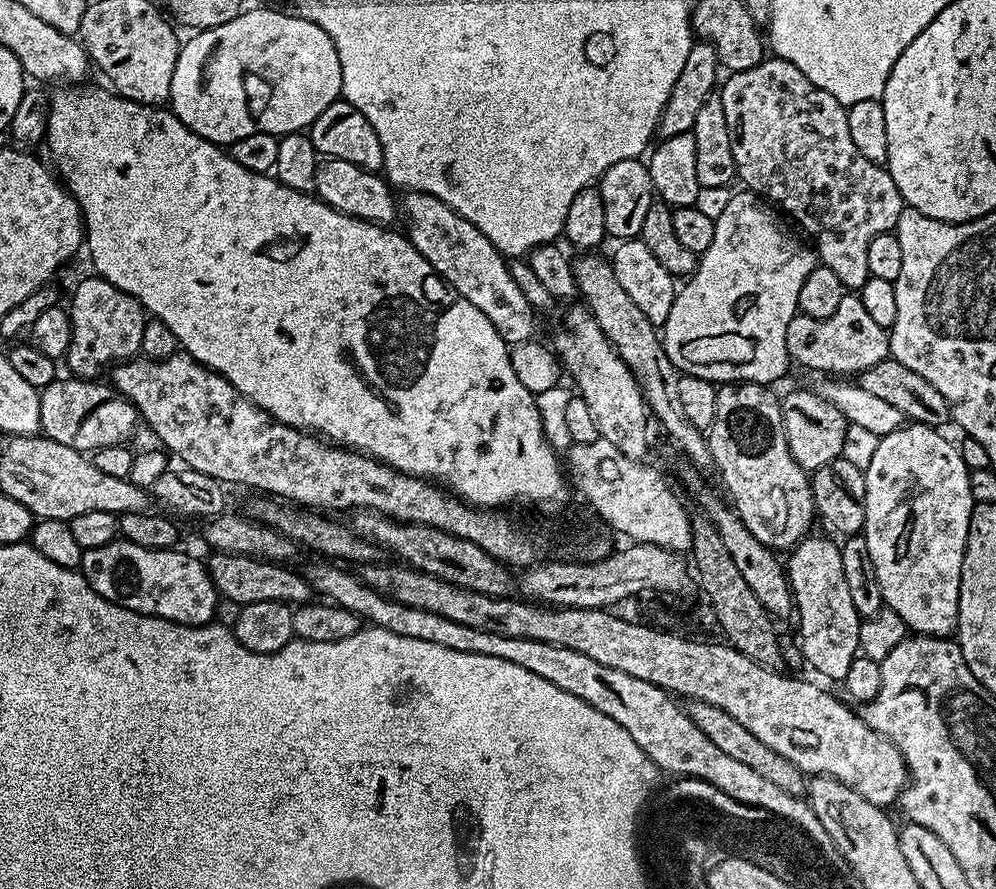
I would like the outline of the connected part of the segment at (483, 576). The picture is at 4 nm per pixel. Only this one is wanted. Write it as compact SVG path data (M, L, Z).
M356 510L351 513L350 527L362 538L375 544L385 553L393 552L397 561L403 562L419 572L430 574L434 578L442 578L442 582L454 582L454 586L462 586L462 590L474 590L487 596L511 597L514 592L514 576L507 567L482 550L482 546L474 546L474 542L466 542L466 538L458 538L454 534L446 534L446 530L438 530L425 524L404 524L401 520L391 520L380 512Z

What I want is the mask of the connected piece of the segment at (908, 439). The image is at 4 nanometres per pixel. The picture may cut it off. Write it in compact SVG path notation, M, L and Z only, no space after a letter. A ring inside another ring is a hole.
M915 422L905 423L904 427L899 432L891 432L880 437L878 446L876 447L876 456L870 458L870 466L864 469L864 481L866 482L866 498L864 499L864 530L862 535L866 540L866 547L870 554L870 561L873 562L873 568L877 574L877 584L881 590L881 598L883 603L890 610L894 610L894 614L898 614L898 618L902 618L902 622L906 622L906 626L913 632L922 636L942 636L945 638L951 637L956 631L956 623L958 622L958 602L960 601L960 579L962 578L962 562L964 561L964 551L968 545L968 531L970 530L970 518L972 517L972 509L974 501L972 498L972 487L970 486L970 470L966 466L966 462L962 458L959 447L955 443L951 444L946 437L943 436L943 431L937 430L935 427L927 424L917 424Z

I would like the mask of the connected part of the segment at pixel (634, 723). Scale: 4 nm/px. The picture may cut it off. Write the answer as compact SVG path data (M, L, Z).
M336 562L318 563L322 564L306 565L302 568L302 575L313 593L327 603L350 610L373 628L390 630L390 634L402 634L402 638L434 642L434 646L446 646L446 650L458 650L461 654L506 658L506 662L514 662L514 666L522 666L522 670L530 670L530 674L538 674L538 678L554 682L558 690L566 690L566 694L582 698L582 702L594 706L594 710L602 710L606 718L614 718L614 722L618 722L618 726L622 726L622 730L626 730L626 734L630 734L630 738L642 746L644 753L655 762L661 773L673 772L672 776L676 778L704 780L736 802L761 808L772 816L791 821L801 832L811 836L817 845L829 843L826 830L822 830L822 822L818 822L807 799L786 794L786 790L762 778L762 774L757 774L751 766L718 750L718 746L714 746L714 742L710 742L710 738L706 738L706 734L702 734L702 730L690 722L683 707L665 688L642 682L642 678L630 678L630 674L622 674L622 670L610 670L610 666L602 666L602 662L594 662L594 658L586 658L586 654L578 654L578 650L566 650L566 646L538 642L534 638L486 634L486 630L462 626L462 622L442 618L442 614L430 614L430 610L418 610L418 606L402 606L402 602L394 602L378 594L378 590L370 590L370 586L366 586L366 582L355 571Z

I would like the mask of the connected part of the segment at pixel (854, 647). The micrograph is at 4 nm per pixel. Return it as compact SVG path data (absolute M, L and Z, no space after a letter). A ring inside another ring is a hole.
M809 534L791 549L792 557L786 560L788 583L792 585L792 599L795 611L800 612L800 640L804 643L804 656L812 668L817 668L824 676L842 678L846 670L850 670L850 662L861 651L860 625L862 617L854 608L850 598L850 589L846 584L846 575L843 573L841 545L824 536Z

